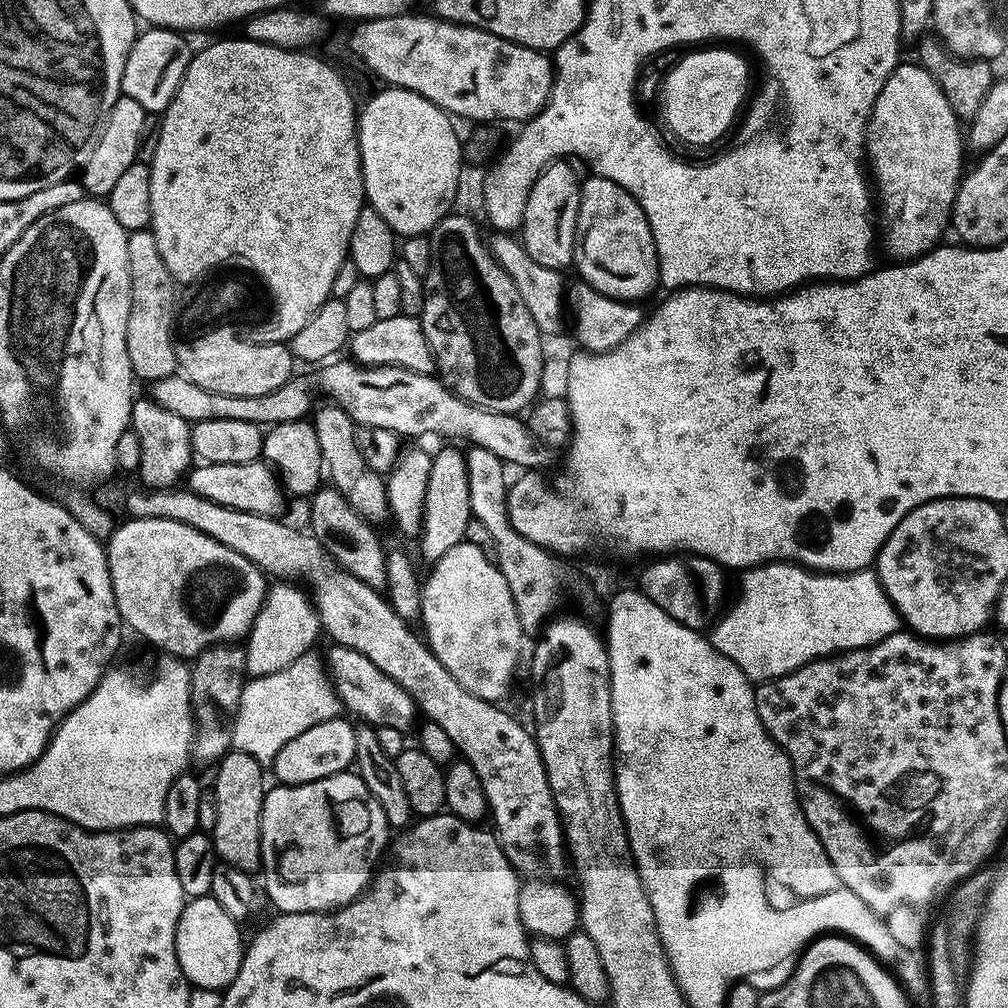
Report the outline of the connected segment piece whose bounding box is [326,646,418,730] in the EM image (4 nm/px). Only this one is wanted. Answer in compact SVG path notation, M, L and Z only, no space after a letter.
M339 646L332 647L330 656L326 662L330 667L330 679L336 685L336 692L340 696L341 705L353 712L351 715L362 720L365 725L375 726L377 729L396 728L399 724L412 724L418 717L416 703L412 696L394 678L390 678L370 662L362 654L358 654L349 648Z

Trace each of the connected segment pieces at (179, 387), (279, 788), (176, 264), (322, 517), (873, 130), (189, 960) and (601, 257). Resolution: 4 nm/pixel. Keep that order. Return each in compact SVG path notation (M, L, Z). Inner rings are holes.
M173 374L161 380L151 381L150 388L152 388L151 399L166 410L174 410L178 418L189 422L230 418L231 420L254 422L261 426L271 426L291 420L303 420L314 408L312 388L306 381L299 380L299 378L288 380L277 392L271 392L265 396L223 396L217 392L210 392L197 384L191 384L182 374Z
M352 770L305 784L277 783L275 787L265 793L260 819L260 854L266 870L262 886L263 889L265 886L269 900L276 907L275 911L306 914L345 908L372 883L372 877L381 863L380 855L384 847L385 852L389 847L390 827L382 806L367 789L363 778Z
M245 38L220 40L201 52L199 49L188 64L176 97L162 113L161 120L164 121L160 124L160 137L156 140L156 149L150 159L150 230L158 242L158 252L162 254L162 262L166 262L166 270L170 270L173 281L179 285L183 280L192 280L196 272L212 268L212 264L216 264L216 260L224 260L224 256L248 256L248 260L252 260L252 264L256 264L256 268L268 276L268 284L276 288L276 300L280 300L280 324L284 324L291 335L292 328L302 327L332 296L335 276L349 255L351 234L366 204L358 133L358 104L355 104L347 82L326 61L312 54L308 50L279 48Z
M324 486L315 493L316 501L312 504L312 528L317 540L328 549L332 559L340 567L346 569L354 578L366 582L366 586L377 590L387 589L388 578L386 576L386 547L382 541L376 537L376 532L371 523L355 511L348 504L348 500L343 497L335 487Z
M897 63L894 71L888 76L886 86L882 86L882 90L872 107L872 117L868 120L866 133L866 164L867 167L868 164L872 167L872 176L876 179L877 190L880 191L880 200L884 203L880 208L880 228L884 231L884 248L890 255L896 256L892 258L900 262L907 262L916 259L917 256L923 256L924 253L931 252L933 248L941 243L940 235L943 234L944 228L946 232L952 219L952 207L960 190L962 173L965 171L964 152L966 153L966 140L962 132L960 136L961 121L954 114L946 94L940 88L940 83L919 63L904 63Z
M212 895L194 896L185 903L176 927L176 953L182 974L193 989L209 988L219 993L229 988L240 969L246 947L245 937L240 937L241 925Z
M595 174L589 175L589 177L588 181L585 179L580 185L580 213L577 215L576 224L577 238L575 243L574 268L577 268L577 270L580 271L579 279L583 281L583 283L588 284L594 290L598 290L603 296L609 296L611 300L622 300L625 302L643 301L643 296L650 295L660 284L660 263L658 262L658 254L656 253L654 234L650 230L650 222L646 218L642 206L638 206L638 202L635 198L633 198L622 186L618 186L614 182L610 182L606 178L602 178Z

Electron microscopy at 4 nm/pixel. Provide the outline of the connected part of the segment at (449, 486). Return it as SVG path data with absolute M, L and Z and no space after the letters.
M444 448L440 453L435 453L424 499L424 522L418 537L420 552L428 562L441 560L454 545L465 539L468 521L473 519L472 507L468 505L469 498L468 462L462 452L456 448Z

